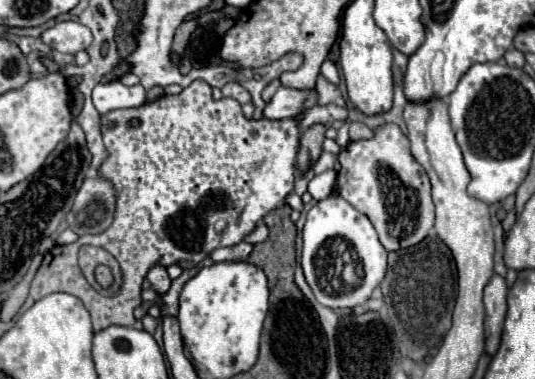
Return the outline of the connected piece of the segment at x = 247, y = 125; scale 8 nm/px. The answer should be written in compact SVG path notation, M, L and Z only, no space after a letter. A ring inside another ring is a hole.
M193 81L191 85L187 85L179 95L163 95L155 101L149 101L149 103L143 103L139 107L131 107L131 109L115 109L115 111L109 111L105 115L101 115L101 135L103 135L103 143L105 143L105 149L107 149L107 159L99 165L97 169L97 177L103 177L107 179L113 189L115 189L115 195L117 195L117 203L115 203L115 217L113 217L113 223L109 229L105 229L103 233L99 235L83 235L79 237L75 243L71 245L55 245L45 257L43 257L43 263L31 283L31 289L29 289L29 297L25 301L25 305L19 309L17 317L23 315L35 301L43 299L45 295L51 295L55 291L61 291L61 293L69 293L69 295L75 295L77 299L81 299L81 303L85 305L85 309L89 311L91 315L91 323L93 323L93 331L101 331L101 329L107 329L111 325L125 325L125 327L131 327L135 323L133 319L133 309L141 305L141 285L143 285L143 279L145 275L149 273L149 269L153 265L161 265L161 261L203 261L207 255L211 255L211 251L215 251L217 247L229 247L229 245L237 245L245 239L245 235L249 235L257 223L273 209L281 207L285 203L285 197L293 191L293 185L295 185L295 157L297 157L297 151L299 151L299 137L301 137L301 129L299 129L299 121L301 121L301 115L297 117L289 117L289 119L281 119L281 121L269 121L269 119L247 119L241 111L241 105L235 101L235 99L219 99L215 101L211 97L211 85L207 85L205 81ZM131 117L139 117L141 119L141 125L135 129L135 127L129 127L129 119ZM219 219L225 219L227 221L227 227L223 229L223 233L217 233L215 231L215 221ZM83 245L97 245L97 247L103 247L105 251L109 251L119 267L121 267L121 273L123 273L123 283L121 283L121 289L113 295L113 297L103 297L99 295L89 283L87 279L83 277L81 269L77 267L77 251L79 247Z

